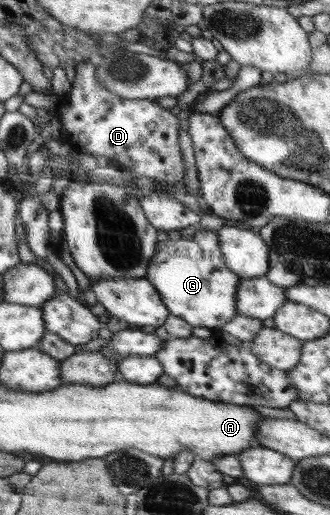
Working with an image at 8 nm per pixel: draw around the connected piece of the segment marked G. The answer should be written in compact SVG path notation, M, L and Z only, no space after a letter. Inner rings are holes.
M198 227L190 239L162 241L157 246L157 253L154 253L153 259L150 261L145 278L156 286L170 313L184 319L193 327L208 327L216 331L237 315L237 290L242 277L226 266L216 230L204 230L204 228Z

